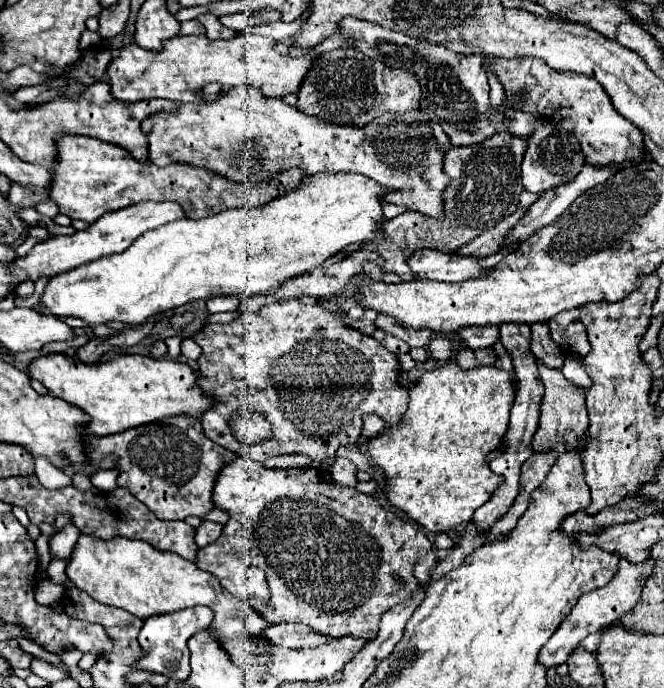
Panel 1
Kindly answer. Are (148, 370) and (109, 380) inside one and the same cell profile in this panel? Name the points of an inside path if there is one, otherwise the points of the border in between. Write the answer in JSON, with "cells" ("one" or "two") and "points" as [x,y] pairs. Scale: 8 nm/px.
{"cells":"one","points":[[129,381]]}

